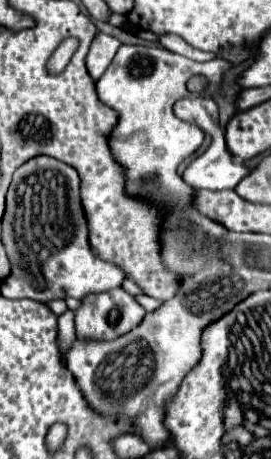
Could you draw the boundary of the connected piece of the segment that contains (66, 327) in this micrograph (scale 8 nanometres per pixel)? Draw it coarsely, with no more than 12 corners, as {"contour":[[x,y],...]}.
{"contour":[[73,311],[59,317],[59,349],[67,357],[77,335]]}

